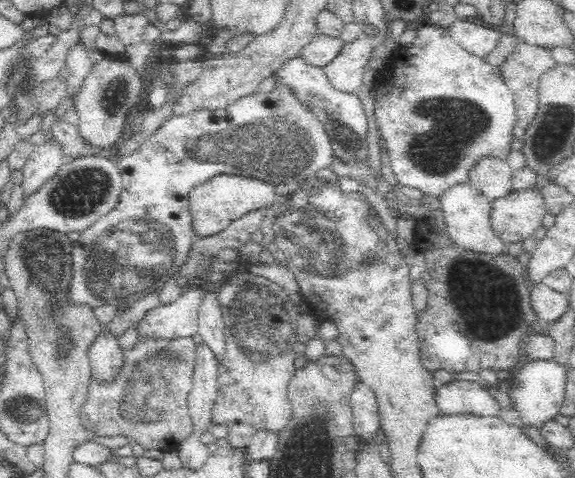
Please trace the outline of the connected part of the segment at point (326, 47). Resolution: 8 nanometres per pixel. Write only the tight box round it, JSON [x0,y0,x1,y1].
[299,32,343,69]

